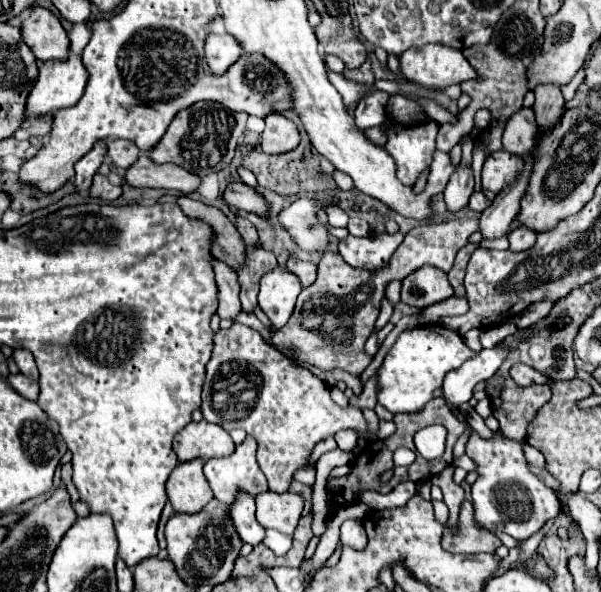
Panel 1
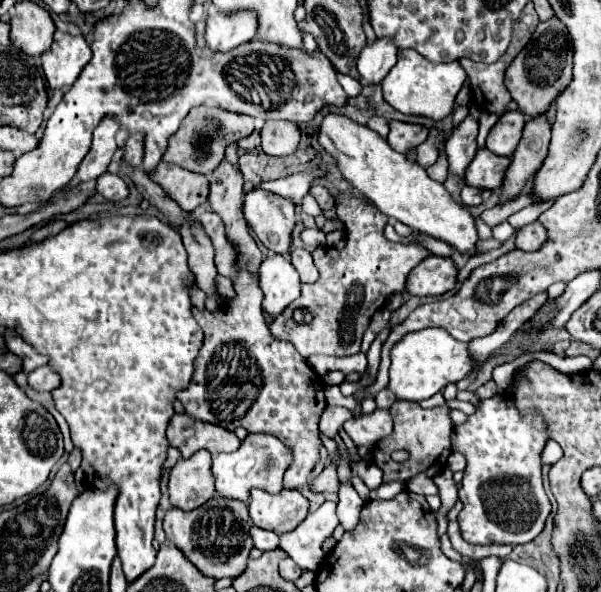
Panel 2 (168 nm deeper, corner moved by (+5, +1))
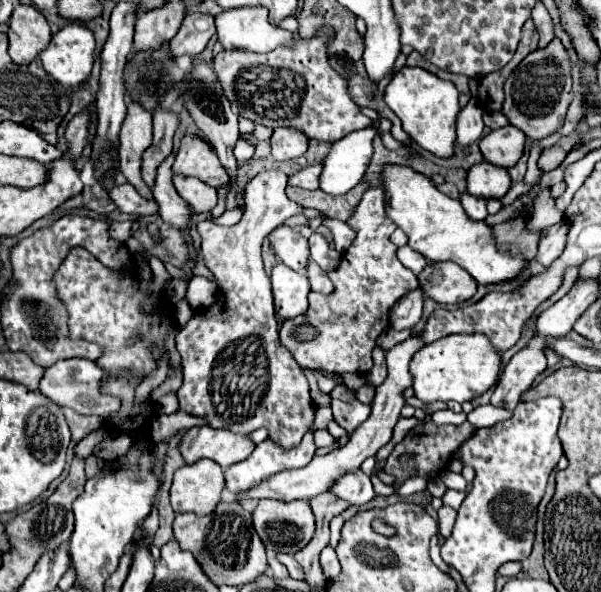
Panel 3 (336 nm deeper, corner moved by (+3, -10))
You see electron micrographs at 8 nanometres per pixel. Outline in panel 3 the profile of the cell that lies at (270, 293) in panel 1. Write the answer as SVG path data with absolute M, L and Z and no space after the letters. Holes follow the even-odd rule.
M277 263L273 267L271 283L273 283L275 311L279 317L293 319L307 311L307 307L309 307L307 295L311 291L307 275L297 273L283 263Z

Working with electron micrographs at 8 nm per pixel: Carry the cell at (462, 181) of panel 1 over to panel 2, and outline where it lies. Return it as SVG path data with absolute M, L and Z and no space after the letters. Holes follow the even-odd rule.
M467 116L449 136L445 142L445 152L449 160L449 172L457 176L459 180L465 178L465 168L471 164L475 152L477 152L477 120Z

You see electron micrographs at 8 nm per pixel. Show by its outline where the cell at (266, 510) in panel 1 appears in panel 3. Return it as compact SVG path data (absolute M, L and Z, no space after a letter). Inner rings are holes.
M263 499L257 503L257 507L253 511L253 525L255 525L255 531L259 533L265 549L271 553L295 555L311 541L311 537L315 533L315 517L313 517L313 511L307 501L283 503L283 501Z

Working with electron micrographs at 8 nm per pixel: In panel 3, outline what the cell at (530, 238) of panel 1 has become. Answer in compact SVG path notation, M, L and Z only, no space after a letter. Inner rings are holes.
M561 221L543 231L535 259L545 267L549 267L563 253L565 243L567 243L567 221Z

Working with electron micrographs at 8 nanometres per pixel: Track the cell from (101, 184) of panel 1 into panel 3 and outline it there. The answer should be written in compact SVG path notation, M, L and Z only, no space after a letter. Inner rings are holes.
M131 183L125 185L117 185L109 191L109 197L115 201L115 205L125 211L125 213L135 213L135 215L155 215L159 211L157 201L149 201L145 197L141 197L135 187L131 187Z

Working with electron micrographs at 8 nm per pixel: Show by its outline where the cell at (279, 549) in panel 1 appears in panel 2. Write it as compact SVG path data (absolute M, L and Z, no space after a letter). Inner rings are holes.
M323 502L315 512L311 512L293 532L279 536L279 544L303 570L317 570L323 552L321 542L335 530L339 524L335 516L335 502Z

